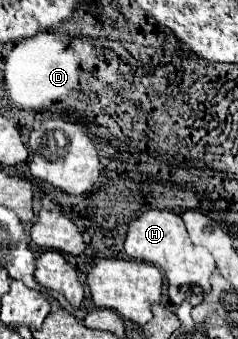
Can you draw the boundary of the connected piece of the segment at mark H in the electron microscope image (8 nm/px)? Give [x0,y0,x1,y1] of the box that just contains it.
[125,211,215,305]

